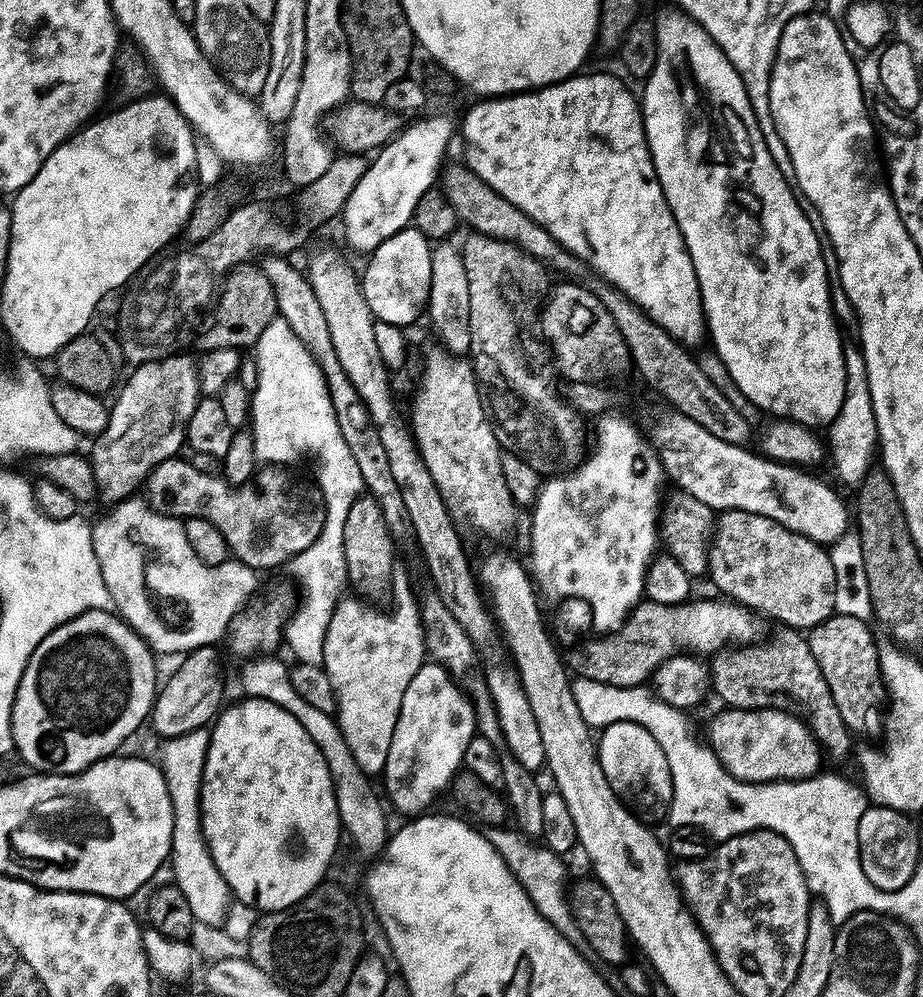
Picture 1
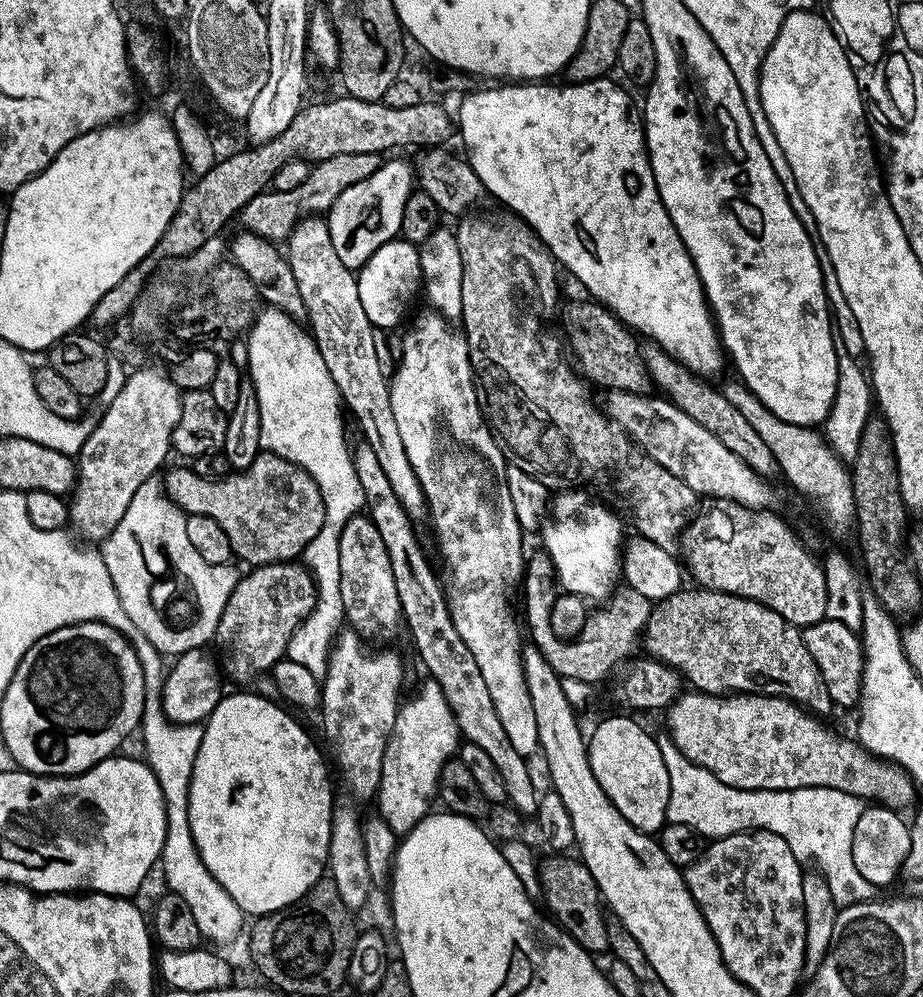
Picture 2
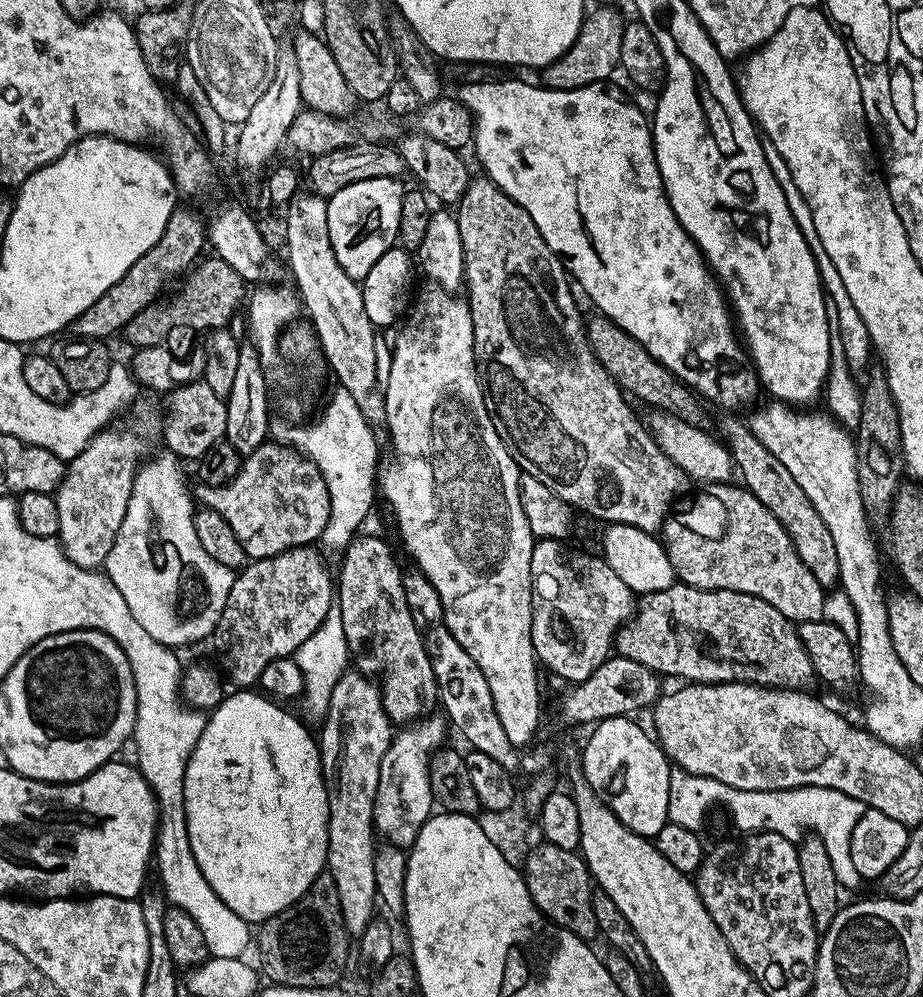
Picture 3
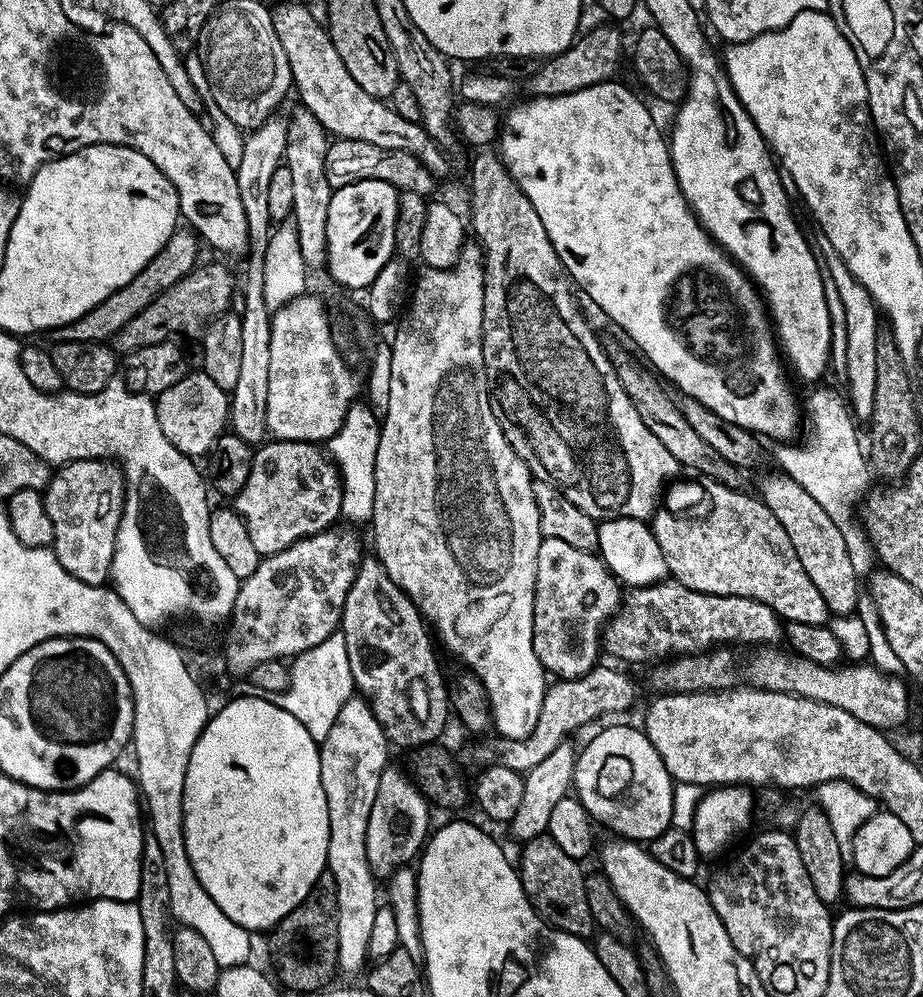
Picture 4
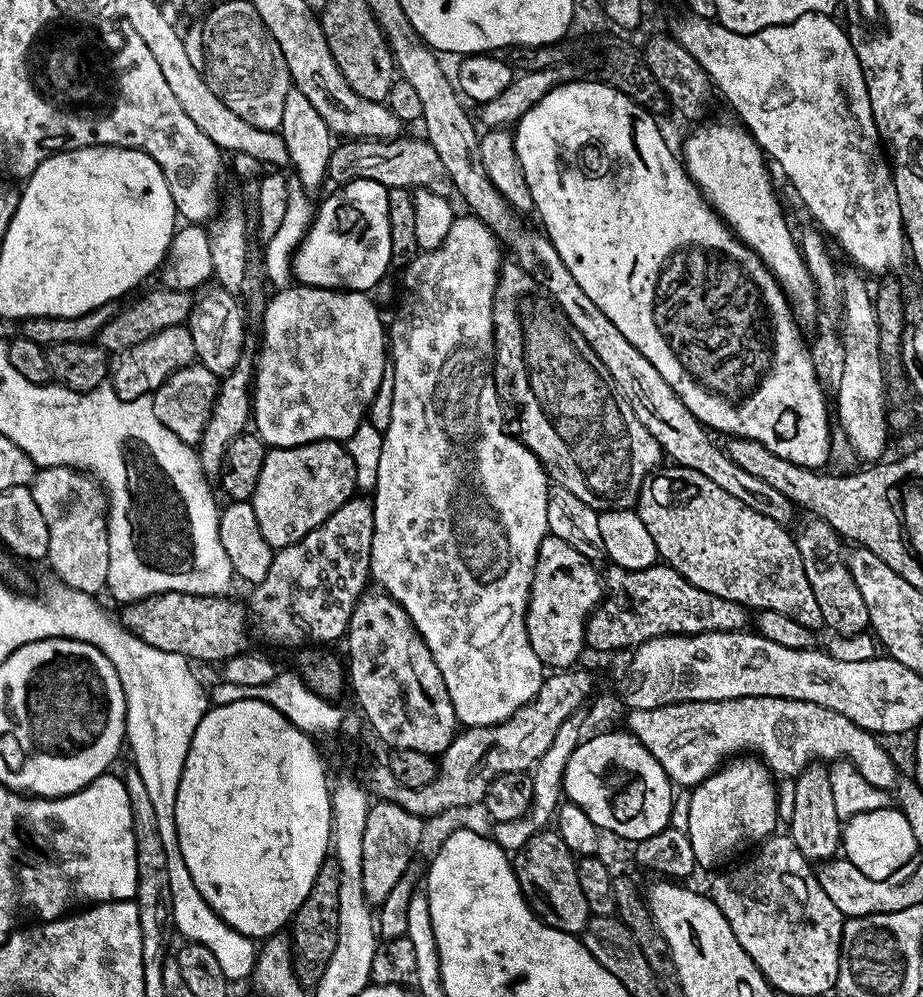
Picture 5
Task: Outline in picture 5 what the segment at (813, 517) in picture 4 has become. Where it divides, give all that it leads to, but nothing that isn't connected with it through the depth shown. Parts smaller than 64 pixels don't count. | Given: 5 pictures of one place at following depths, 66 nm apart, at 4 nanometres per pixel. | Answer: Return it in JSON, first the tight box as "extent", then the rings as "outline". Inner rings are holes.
{"extent":[795,518,869,636],"outline":[[[808,518],[795,533],[798,554],[802,554],[802,566],[806,566],[806,578],[814,590],[814,598],[818,598],[818,606],[822,606],[824,628],[833,628],[840,636],[856,636],[863,628],[869,627],[866,602],[862,602],[862,594],[848,569],[845,549],[840,549],[842,537],[831,528],[826,521],[819,518]]]}

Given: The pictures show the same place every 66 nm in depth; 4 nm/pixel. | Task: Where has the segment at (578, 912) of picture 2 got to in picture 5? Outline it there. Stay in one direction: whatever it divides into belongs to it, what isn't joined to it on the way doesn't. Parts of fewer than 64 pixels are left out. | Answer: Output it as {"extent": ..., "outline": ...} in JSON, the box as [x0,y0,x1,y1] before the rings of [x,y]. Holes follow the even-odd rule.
{"extent":[514,830,590,933],"outline":[[[556,830],[534,834],[524,846],[514,853],[514,867],[524,901],[532,907],[532,913],[544,924],[563,932],[583,933],[590,913],[588,903],[578,883],[577,857],[567,848],[566,842]]]}

